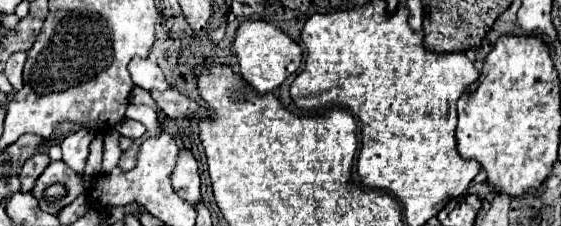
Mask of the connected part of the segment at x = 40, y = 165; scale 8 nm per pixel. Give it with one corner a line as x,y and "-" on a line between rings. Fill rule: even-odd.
36,152
34,156
30,156
26,160
26,164
22,166
22,172
20,172
20,182
22,182
22,190
24,192
30,192
32,190
34,180
48,166
48,162
50,162
50,156
46,152

